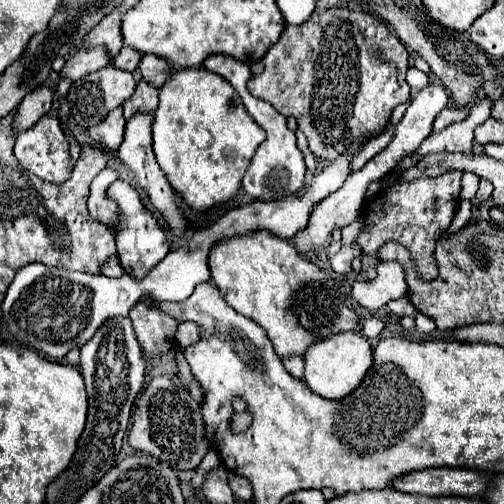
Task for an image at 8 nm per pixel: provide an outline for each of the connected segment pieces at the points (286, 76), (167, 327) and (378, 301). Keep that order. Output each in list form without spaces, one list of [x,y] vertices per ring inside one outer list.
[[[358,8],[316,10],[304,24],[286,26],[280,40],[268,48],[262,60],[266,68],[248,80],[248,92],[270,102],[282,116],[294,116],[318,160],[332,162],[348,144],[382,134],[392,110],[410,98],[410,86],[404,80],[408,70],[406,46],[376,16]]]
[[[138,302],[130,312],[130,320],[136,340],[148,358],[164,356],[174,348],[174,334],[178,322],[172,320],[168,314],[156,310],[154,306]]]
[[[380,262],[378,276],[370,282],[356,280],[352,284],[352,298],[366,310],[378,310],[390,300],[406,296],[404,268],[396,262]]]

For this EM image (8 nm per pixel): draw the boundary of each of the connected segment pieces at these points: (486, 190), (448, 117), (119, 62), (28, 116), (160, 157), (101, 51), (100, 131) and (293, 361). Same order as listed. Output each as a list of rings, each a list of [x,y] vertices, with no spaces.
[[[480,179],[478,191],[476,192],[475,197],[471,200],[471,203],[478,206],[481,202],[488,200],[492,192],[493,186],[491,182],[486,179]]]
[[[444,108],[444,110],[438,114],[438,118],[434,120],[434,130],[438,132],[440,128],[450,126],[452,122],[462,122],[462,120],[468,118],[468,114],[470,114],[470,108],[458,108],[458,110]]]
[[[124,46],[124,48],[118,52],[118,56],[114,58],[114,66],[120,68],[120,70],[134,72],[134,70],[138,68],[140,60],[142,60],[142,52],[138,52],[138,50],[130,48],[130,46]]]
[[[48,86],[36,88],[36,90],[32,90],[28,96],[24,96],[22,104],[18,106],[14,126],[12,126],[12,128],[14,128],[14,136],[16,136],[18,132],[28,130],[32,124],[36,124],[38,118],[44,116],[44,114],[50,110],[52,100],[54,100],[54,92],[52,92],[52,88],[48,88]]]
[[[186,68],[170,76],[170,80],[160,88],[160,104],[152,124],[154,154],[164,170],[170,186],[182,196],[186,206],[198,212],[206,212],[212,206],[224,204],[238,194],[242,176],[246,174],[250,160],[264,142],[266,132],[256,124],[256,120],[246,112],[236,90],[222,78],[206,68]]]
[[[104,46],[78,50],[76,54],[70,56],[70,60],[66,62],[66,66],[62,68],[60,74],[70,80],[80,80],[80,78],[88,76],[90,72],[96,72],[96,70],[108,66],[110,60],[112,60],[112,56]]]
[[[116,108],[100,124],[90,128],[90,136],[102,148],[118,150],[124,140],[124,124],[126,124],[126,120],[122,116],[122,108]]]
[[[300,356],[284,358],[284,368],[286,368],[288,374],[294,376],[296,380],[304,380],[304,360],[302,360]]]

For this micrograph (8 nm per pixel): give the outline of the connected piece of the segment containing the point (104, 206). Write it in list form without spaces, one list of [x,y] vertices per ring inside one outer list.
[[[104,168],[90,184],[90,196],[88,196],[88,212],[94,220],[106,224],[112,234],[118,232],[118,224],[120,224],[120,208],[114,200],[108,198],[106,190],[108,184],[112,184],[114,180],[118,180],[118,172],[112,168]]]

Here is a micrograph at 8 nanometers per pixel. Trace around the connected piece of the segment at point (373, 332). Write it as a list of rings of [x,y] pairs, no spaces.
[[[372,316],[372,318],[366,318],[366,320],[364,320],[362,332],[364,332],[366,338],[376,338],[376,336],[382,332],[382,328],[384,328],[384,322]]]

